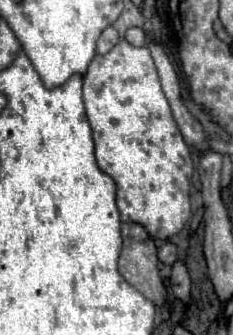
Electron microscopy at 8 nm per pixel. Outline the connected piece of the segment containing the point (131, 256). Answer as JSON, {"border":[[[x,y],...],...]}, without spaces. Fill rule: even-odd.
{"border":[[[122,223],[122,241],[122,277],[156,307],[162,307],[166,303],[168,291],[158,273],[158,249],[150,239],[148,231],[138,223]]]}

